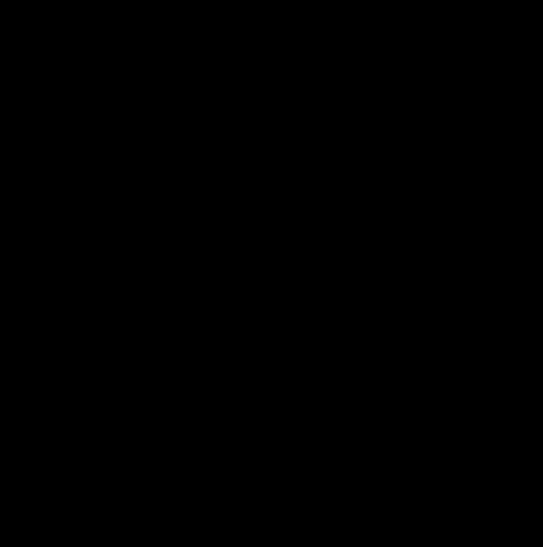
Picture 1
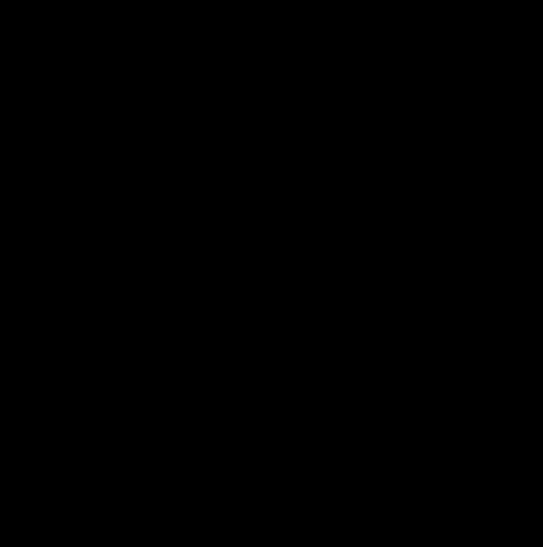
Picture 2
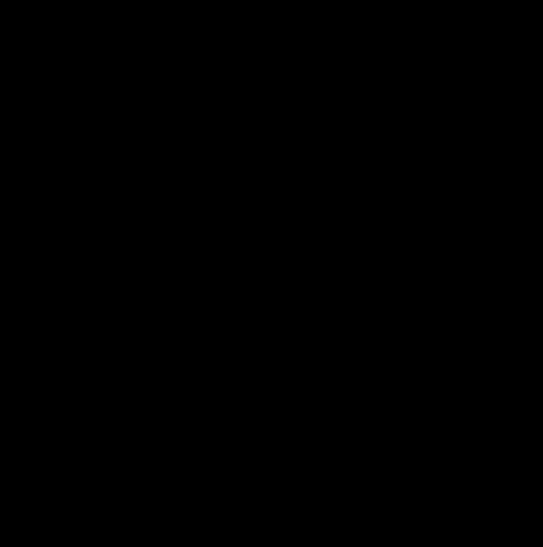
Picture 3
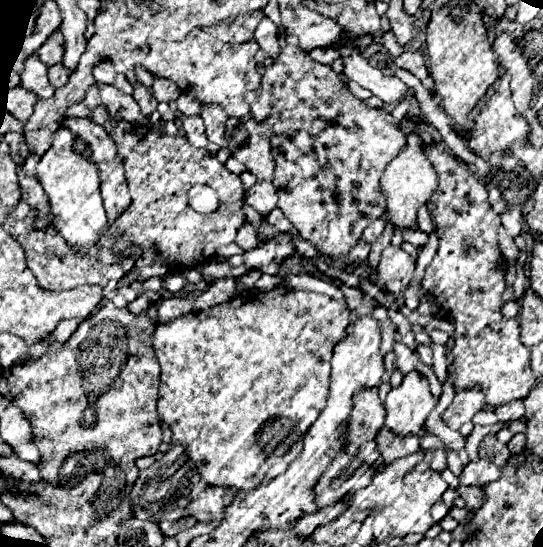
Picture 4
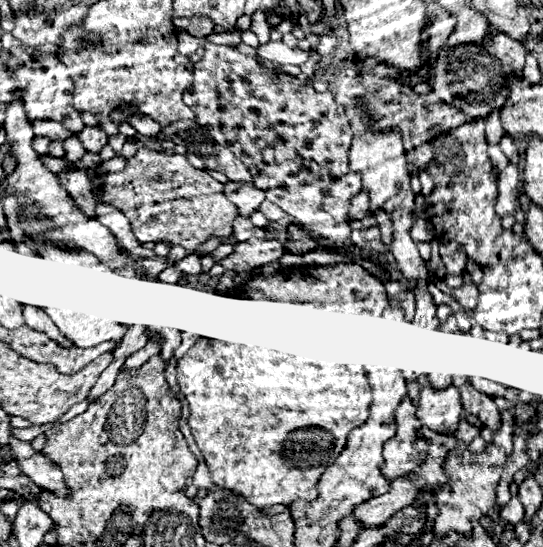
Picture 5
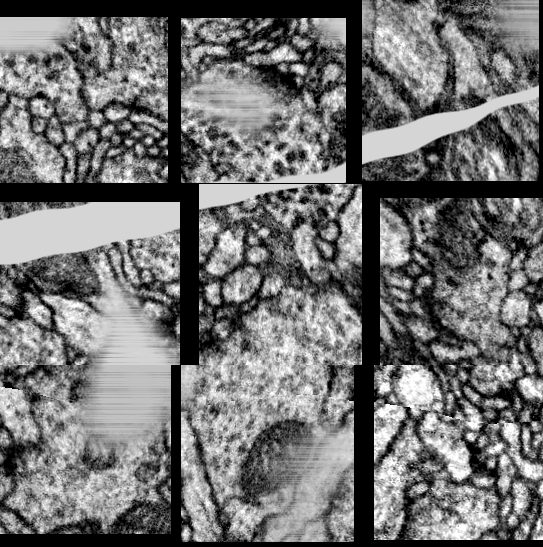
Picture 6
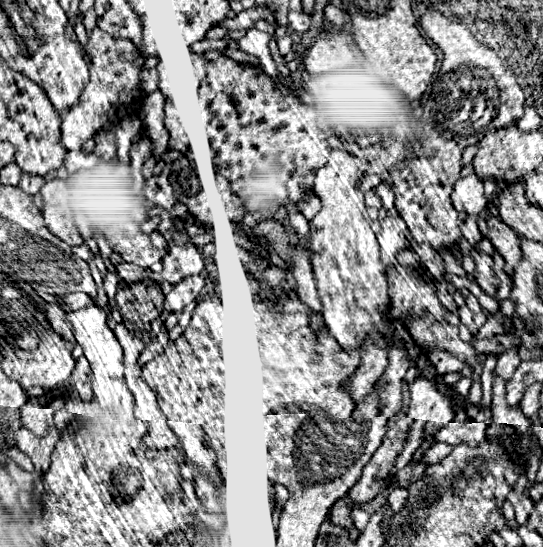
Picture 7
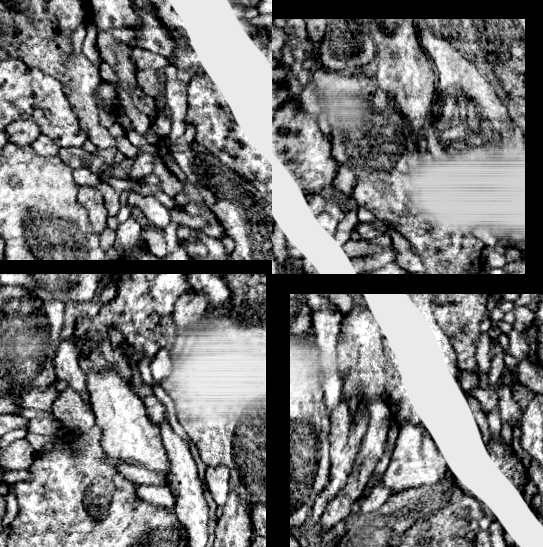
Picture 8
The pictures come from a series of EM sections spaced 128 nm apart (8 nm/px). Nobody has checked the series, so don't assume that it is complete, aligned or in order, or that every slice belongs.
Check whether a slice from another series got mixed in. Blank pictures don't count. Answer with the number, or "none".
none

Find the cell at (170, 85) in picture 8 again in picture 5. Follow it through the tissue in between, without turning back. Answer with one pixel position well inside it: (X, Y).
(187, 44)

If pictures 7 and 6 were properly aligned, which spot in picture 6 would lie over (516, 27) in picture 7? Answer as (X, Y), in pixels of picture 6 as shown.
(526, 70)

